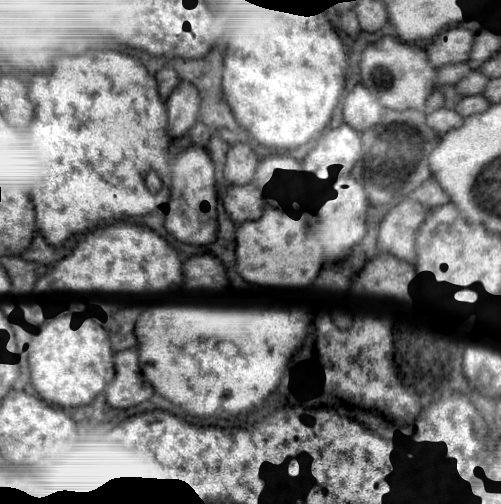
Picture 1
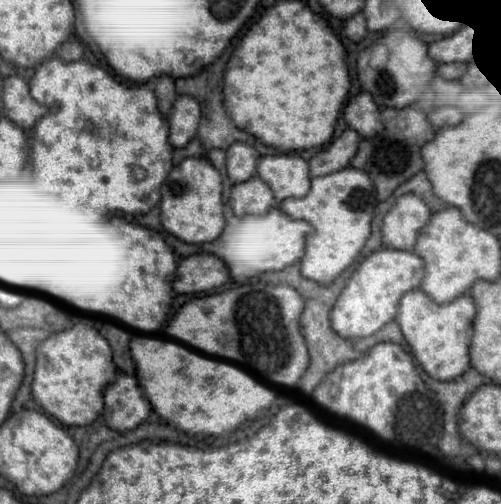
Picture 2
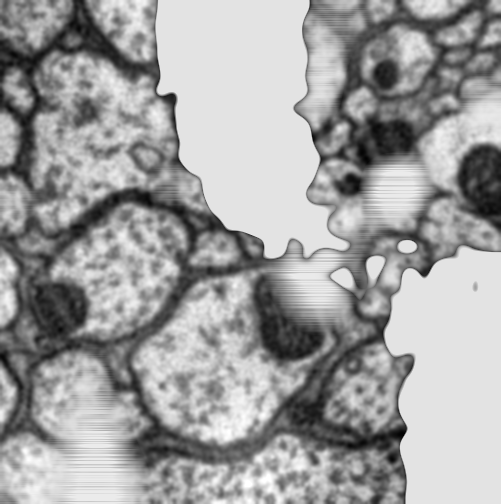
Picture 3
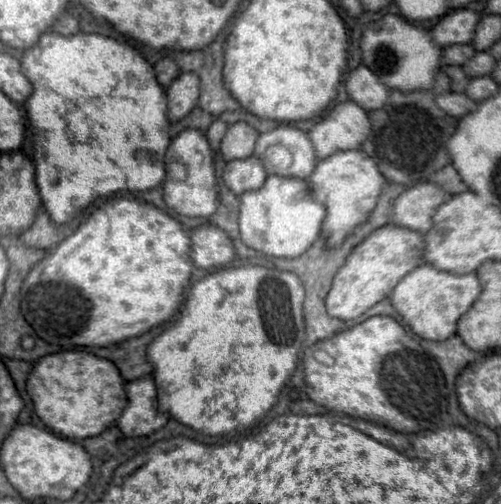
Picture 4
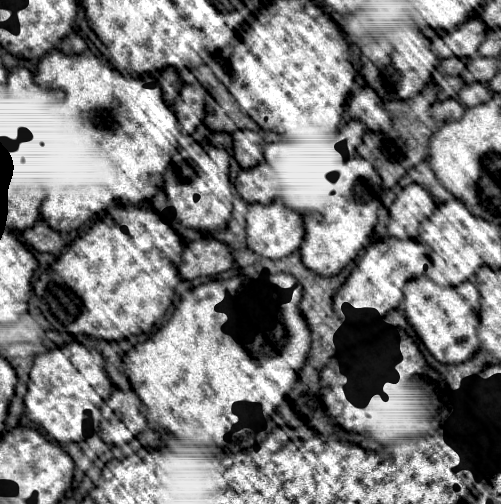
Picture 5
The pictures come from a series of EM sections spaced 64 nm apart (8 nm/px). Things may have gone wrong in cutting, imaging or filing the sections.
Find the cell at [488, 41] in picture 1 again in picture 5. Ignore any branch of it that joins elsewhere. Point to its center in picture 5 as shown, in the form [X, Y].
[497, 42]

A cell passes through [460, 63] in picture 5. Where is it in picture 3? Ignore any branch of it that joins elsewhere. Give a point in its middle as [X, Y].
[455, 57]

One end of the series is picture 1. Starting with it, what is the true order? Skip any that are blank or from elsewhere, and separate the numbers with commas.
1, 4, 3, 2, 5

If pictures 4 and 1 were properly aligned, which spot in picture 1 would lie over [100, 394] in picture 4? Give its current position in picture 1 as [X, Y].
[92, 364]

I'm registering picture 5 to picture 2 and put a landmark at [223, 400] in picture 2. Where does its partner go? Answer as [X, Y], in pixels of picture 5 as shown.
[219, 412]

